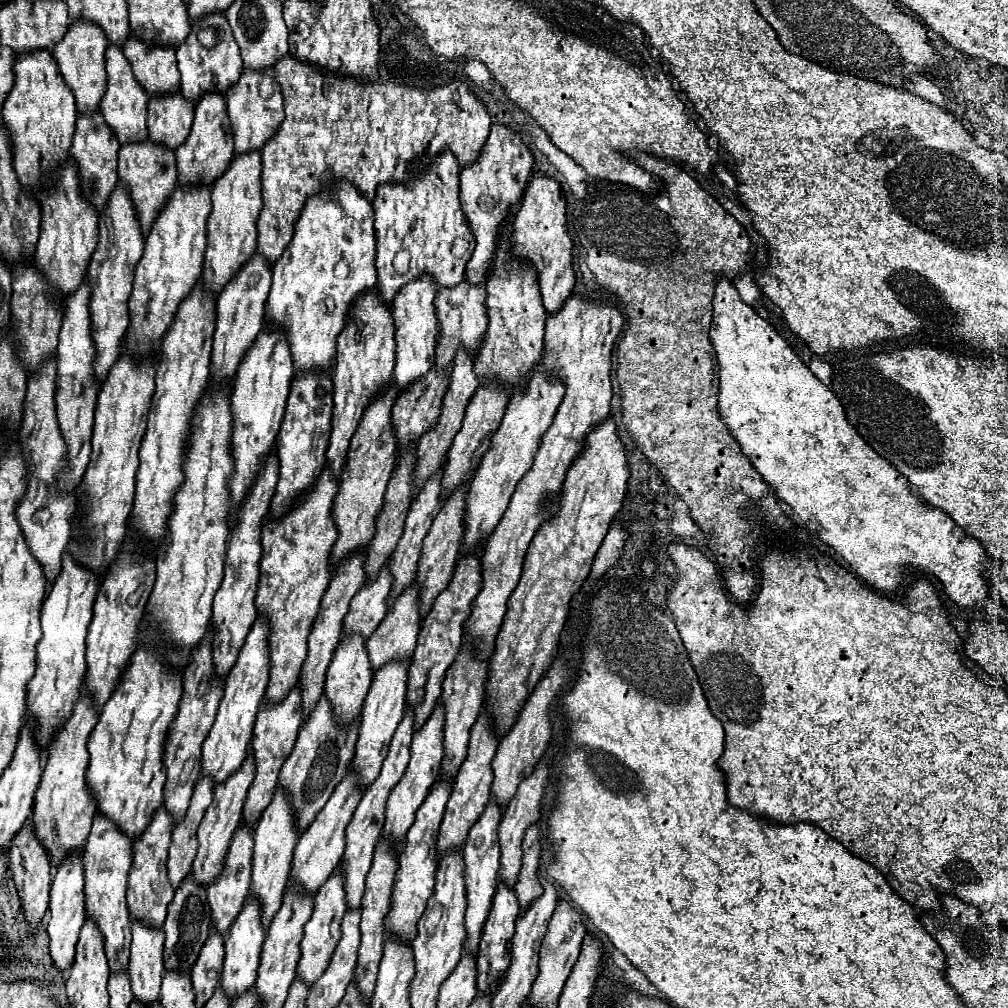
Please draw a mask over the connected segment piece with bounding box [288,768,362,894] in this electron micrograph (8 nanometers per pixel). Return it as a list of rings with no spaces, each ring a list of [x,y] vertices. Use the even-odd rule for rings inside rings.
[[[348,770],[348,776],[336,786],[336,792],[330,796],[328,804],[318,812],[314,824],[300,836],[294,858],[292,858],[292,870],[288,876],[288,884],[296,884],[300,890],[316,894],[318,888],[330,878],[330,874],[338,868],[342,854],[344,854],[344,832],[348,826],[348,820],[352,818],[352,812],[356,810],[356,804],[360,802],[362,794],[358,788],[358,778],[354,770]]]

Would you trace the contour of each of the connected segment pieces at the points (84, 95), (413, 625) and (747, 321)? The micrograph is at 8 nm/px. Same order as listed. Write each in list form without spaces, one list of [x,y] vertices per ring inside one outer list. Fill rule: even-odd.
[[[70,24],[68,32],[64,34],[64,40],[56,44],[56,48],[52,50],[60,74],[76,98],[78,112],[84,114],[98,112],[98,104],[106,92],[106,68],[104,68],[106,48],[108,40],[100,36],[100,28],[92,28],[92,24]]]
[[[412,584],[412,586],[408,586],[398,596],[398,600],[394,602],[392,610],[384,616],[384,620],[380,622],[380,626],[376,628],[376,632],[366,642],[372,672],[380,670],[388,662],[412,658],[414,648],[416,648],[416,636],[418,636],[418,632],[420,632],[420,588],[416,584]]]
[[[720,278],[716,286],[712,308],[710,344],[718,358],[720,378],[716,410],[724,416],[724,424],[728,424],[728,432],[740,444],[744,456],[748,456],[762,480],[776,490],[776,496],[792,506],[808,530],[832,546],[874,588],[894,592],[902,584],[904,572],[908,572],[904,566],[918,566],[934,574],[956,604],[982,608],[986,600],[990,600],[990,588],[982,574],[988,562],[982,544],[970,534],[964,534],[956,522],[952,524],[952,518],[944,510],[926,504],[922,496],[910,488],[908,480],[864,442],[848,424],[838,398],[810,372],[786,340],[740,300],[738,290],[726,282],[726,278]]]

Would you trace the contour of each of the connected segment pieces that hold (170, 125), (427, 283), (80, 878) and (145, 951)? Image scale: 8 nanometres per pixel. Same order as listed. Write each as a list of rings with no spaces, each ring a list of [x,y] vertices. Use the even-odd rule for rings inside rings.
[[[178,92],[174,96],[154,96],[148,102],[150,140],[176,150],[190,134],[194,104]]]
[[[420,276],[420,280],[414,280],[412,284],[406,284],[400,294],[396,294],[394,300],[394,326],[396,326],[396,368],[394,368],[394,382],[398,386],[398,392],[404,392],[410,388],[420,376],[424,376],[432,364],[434,364],[434,350],[440,336],[440,326],[436,318],[436,286],[432,286],[432,280],[428,276]]]
[[[72,852],[64,864],[58,866],[58,872],[54,876],[52,888],[50,888],[50,920],[48,920],[48,938],[50,938],[50,956],[54,960],[54,966],[62,972],[74,962],[74,952],[76,952],[76,942],[80,928],[86,920],[86,910],[84,910],[84,868],[80,868],[82,852]]]
[[[132,922],[132,946],[130,946],[130,986],[134,1000],[140,1004],[154,1004],[160,996],[160,982],[164,974],[164,932]]]

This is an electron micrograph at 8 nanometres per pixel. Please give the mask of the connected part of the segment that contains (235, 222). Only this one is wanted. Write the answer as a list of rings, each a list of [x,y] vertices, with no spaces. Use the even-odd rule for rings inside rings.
[[[254,150],[248,154],[234,156],[224,176],[218,178],[212,188],[212,212],[206,226],[208,246],[206,246],[206,258],[204,258],[202,286],[206,292],[212,292],[214,298],[256,252],[256,236],[258,236],[256,220],[262,210],[260,172],[262,172],[260,152]]]

